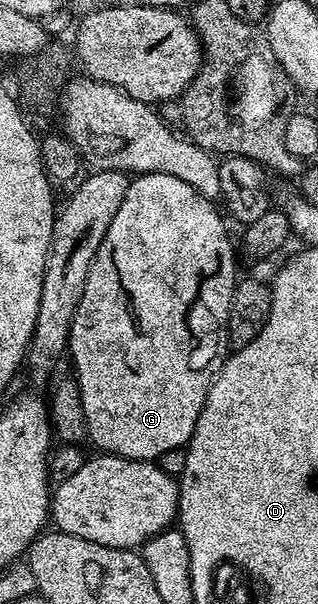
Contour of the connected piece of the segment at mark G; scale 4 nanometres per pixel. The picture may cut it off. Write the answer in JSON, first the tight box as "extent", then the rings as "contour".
{"extent":[68,173,236,462],"contour":[[[143,173],[135,176],[130,182],[120,209],[108,226],[108,235],[104,235],[104,243],[100,243],[100,251],[96,251],[96,259],[90,264],[88,279],[84,283],[84,295],[80,295],[80,303],[72,319],[68,360],[80,387],[89,444],[94,444],[98,448],[95,450],[103,454],[133,461],[157,462],[158,457],[164,455],[164,451],[180,449],[190,443],[190,436],[196,427],[196,419],[200,419],[200,411],[208,399],[210,384],[214,382],[222,362],[228,356],[226,324],[236,284],[234,249],[230,246],[230,237],[226,234],[225,223],[222,222],[223,214],[220,209],[218,214],[216,206],[218,205],[213,200],[198,194],[192,186],[176,178],[175,175]]]}

